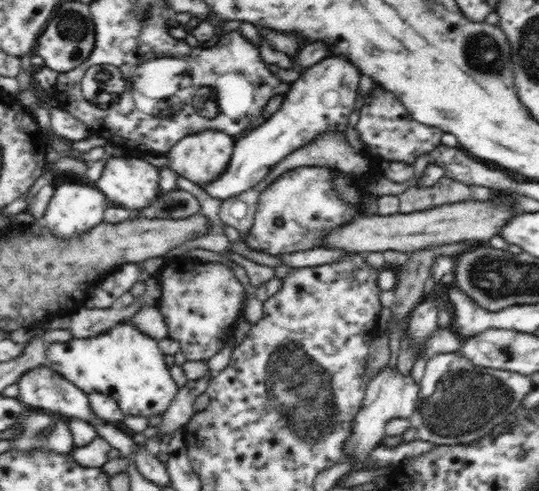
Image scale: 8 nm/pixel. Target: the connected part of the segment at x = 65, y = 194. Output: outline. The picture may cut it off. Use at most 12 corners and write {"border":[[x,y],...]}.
{"border":[[55,185],[38,219],[54,237],[76,238],[110,205],[95,185]]}

